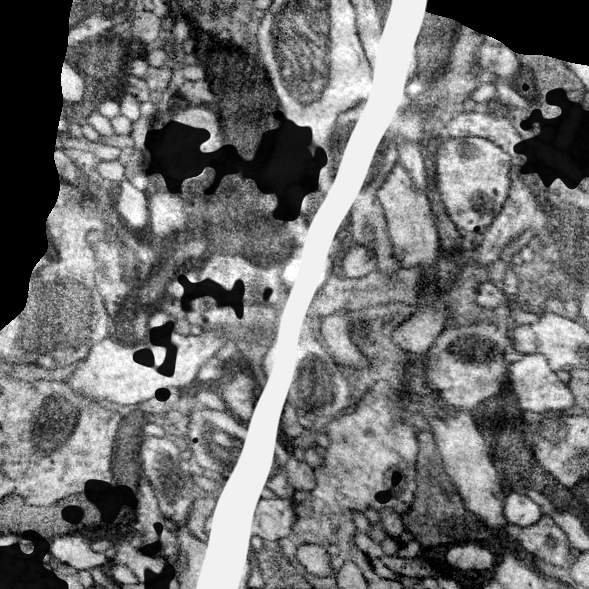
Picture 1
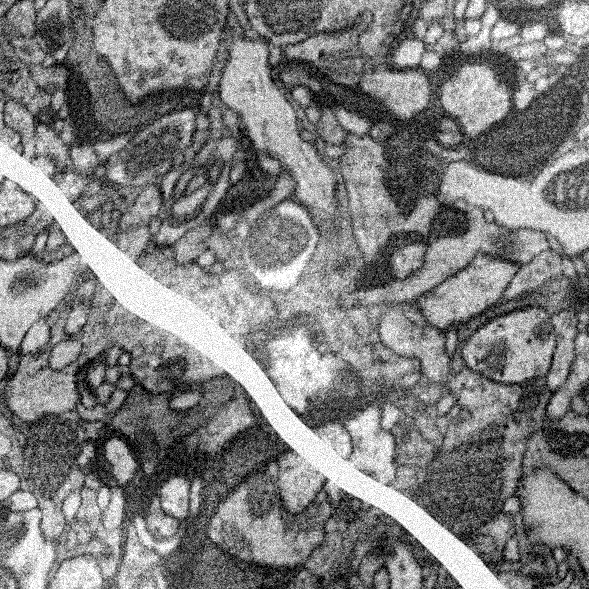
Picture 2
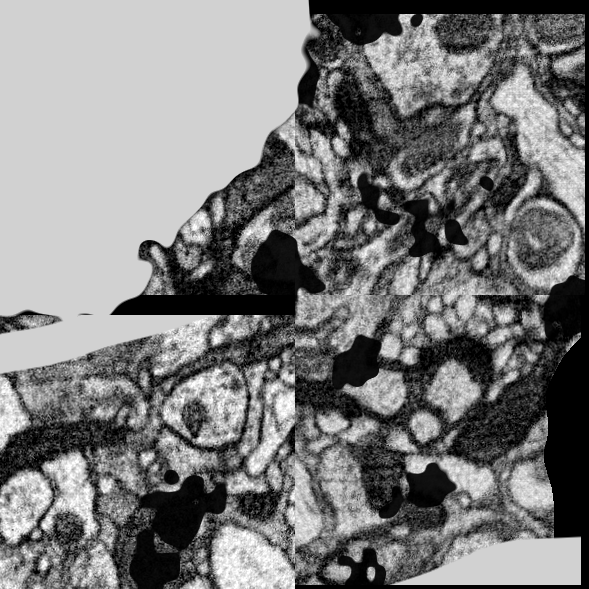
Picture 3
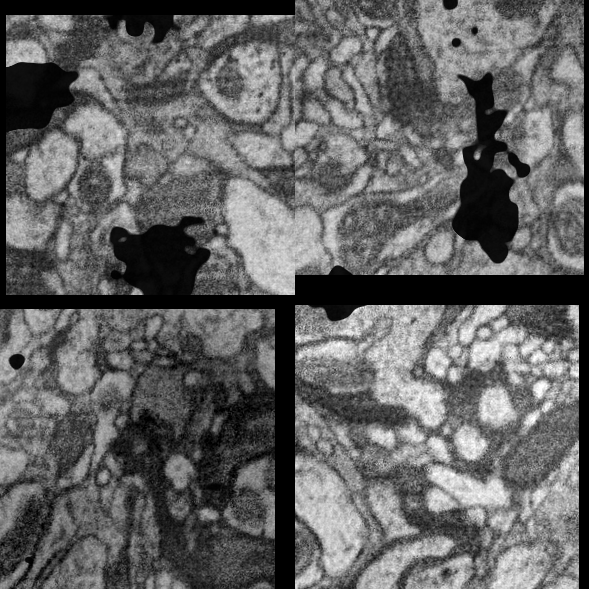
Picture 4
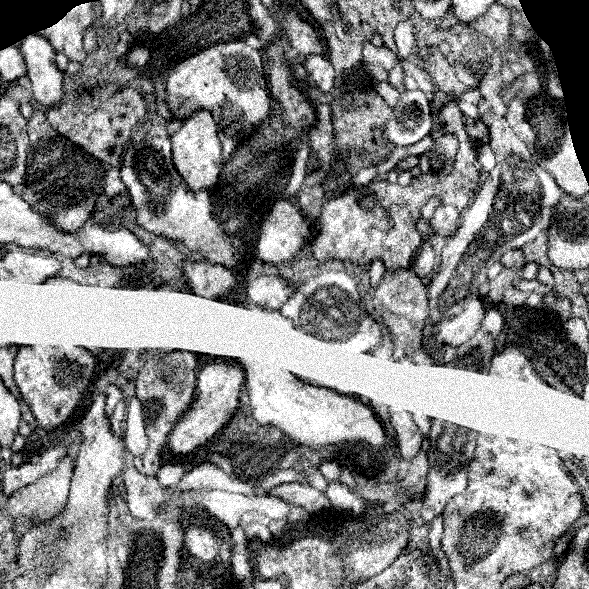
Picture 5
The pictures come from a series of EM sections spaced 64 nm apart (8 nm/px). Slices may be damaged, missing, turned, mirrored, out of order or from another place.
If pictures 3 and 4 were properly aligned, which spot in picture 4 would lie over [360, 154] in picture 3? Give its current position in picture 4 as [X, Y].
[403, 112]

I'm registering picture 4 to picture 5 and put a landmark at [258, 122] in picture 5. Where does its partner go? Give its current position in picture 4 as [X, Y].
[254, 452]

